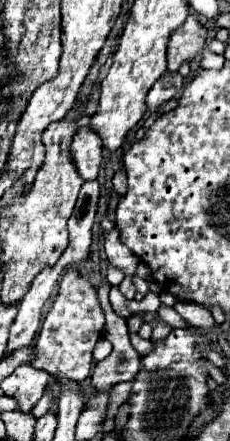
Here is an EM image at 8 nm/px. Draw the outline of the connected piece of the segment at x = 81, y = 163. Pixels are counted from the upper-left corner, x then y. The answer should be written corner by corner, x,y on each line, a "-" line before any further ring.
88,126
78,128
70,146
74,166
82,180
94,180
102,166
102,142

